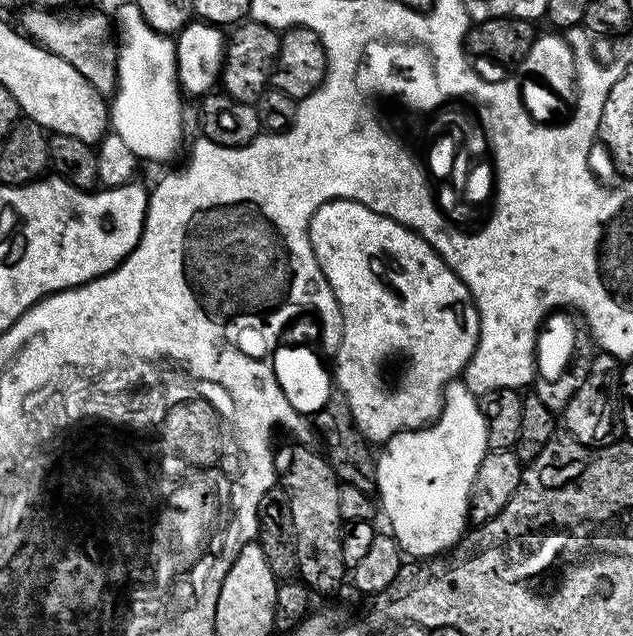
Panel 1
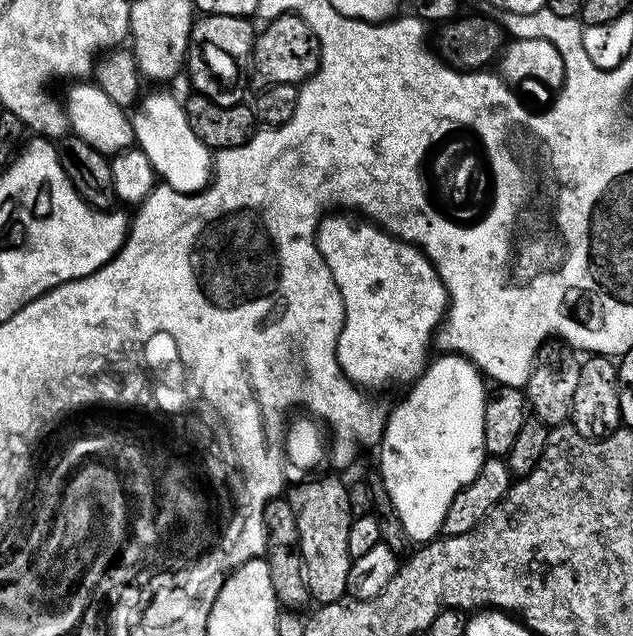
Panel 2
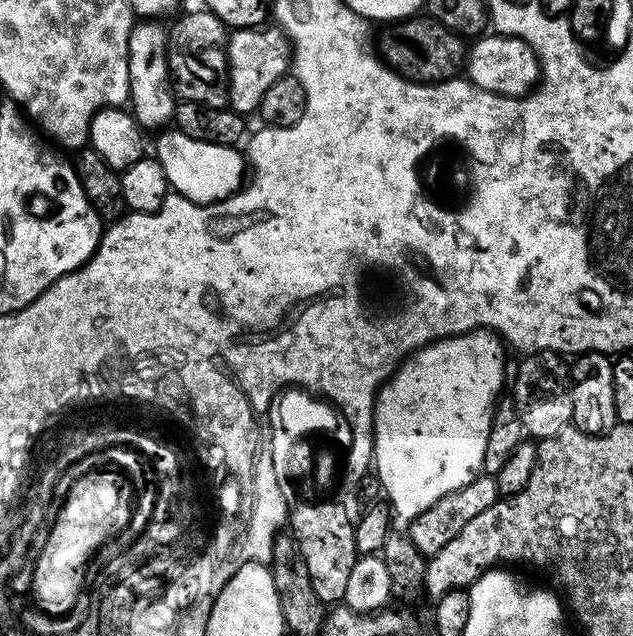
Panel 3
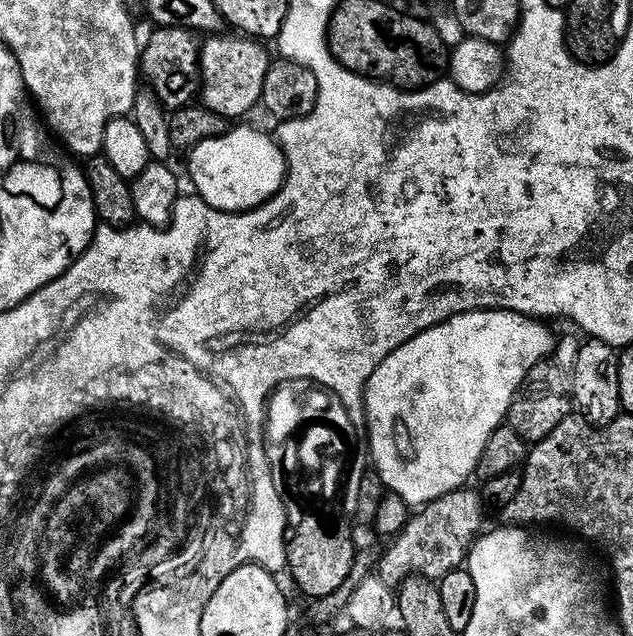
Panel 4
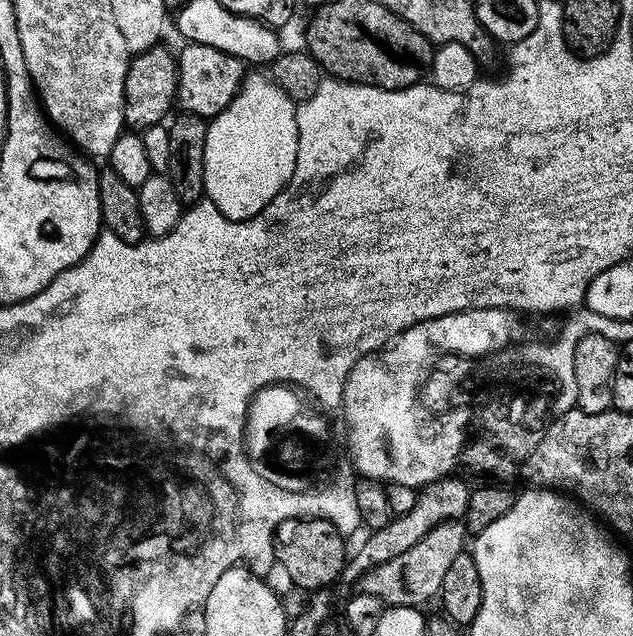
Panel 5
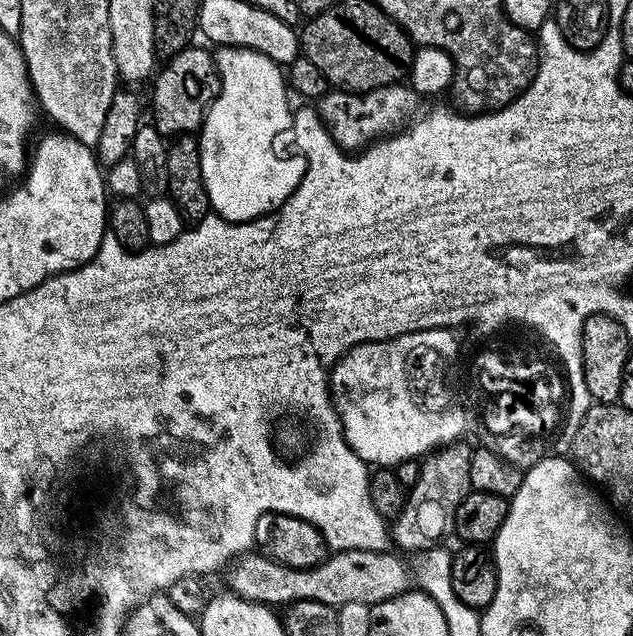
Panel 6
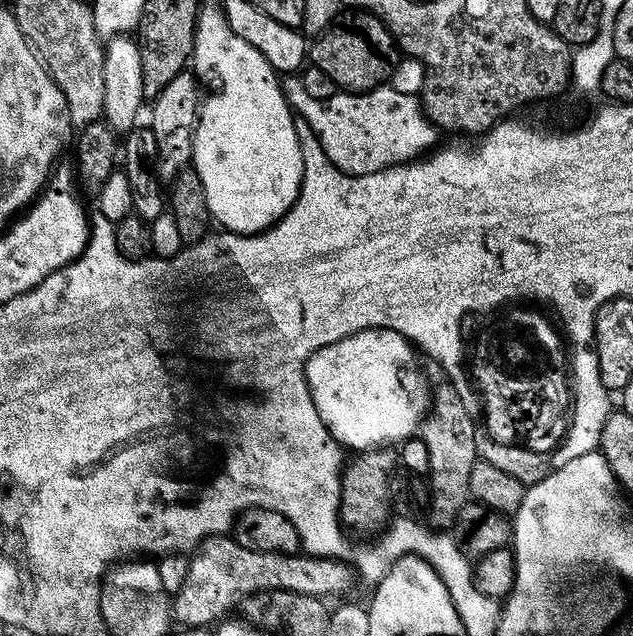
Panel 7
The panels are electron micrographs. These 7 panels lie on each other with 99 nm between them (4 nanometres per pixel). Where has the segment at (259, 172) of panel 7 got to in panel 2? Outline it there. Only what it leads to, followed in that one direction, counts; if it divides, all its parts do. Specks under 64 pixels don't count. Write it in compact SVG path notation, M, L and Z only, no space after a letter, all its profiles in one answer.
M154 92L146 96L147 94L139 101L132 116L132 129L136 135L135 143L149 160L152 171L163 183L176 189L207 188L212 179L214 156L200 141L198 134L190 130L188 115L184 113L181 101L179 99L176 101L166 92Z

